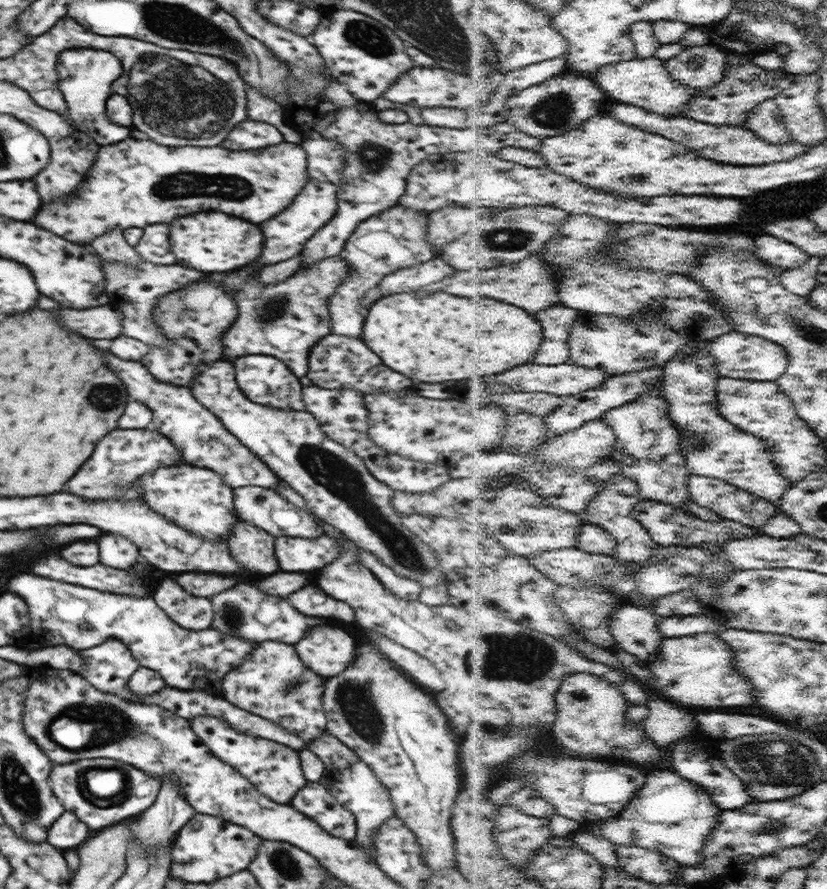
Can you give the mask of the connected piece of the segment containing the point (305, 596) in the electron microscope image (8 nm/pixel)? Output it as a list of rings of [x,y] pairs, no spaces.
[[[304,586],[302,590],[290,594],[288,600],[304,616],[322,616],[322,618],[334,618],[336,616],[338,620],[345,622],[355,620],[355,612],[350,610],[348,604],[326,596],[320,588],[314,588],[314,586]]]

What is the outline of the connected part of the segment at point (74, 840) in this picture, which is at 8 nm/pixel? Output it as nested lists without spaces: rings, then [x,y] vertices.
[[[65,811],[48,829],[46,843],[64,851],[84,844],[92,832],[74,813]]]

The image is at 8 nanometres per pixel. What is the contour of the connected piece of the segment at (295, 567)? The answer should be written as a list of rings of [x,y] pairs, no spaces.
[[[332,535],[320,538],[276,538],[276,560],[286,572],[310,572],[332,564],[344,548]]]

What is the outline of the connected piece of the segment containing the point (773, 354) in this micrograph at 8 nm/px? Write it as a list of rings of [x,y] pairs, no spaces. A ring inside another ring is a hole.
[[[730,332],[711,341],[712,355],[716,359],[722,378],[742,378],[746,380],[777,381],[787,375],[790,354],[783,344],[769,338],[744,332]]]

